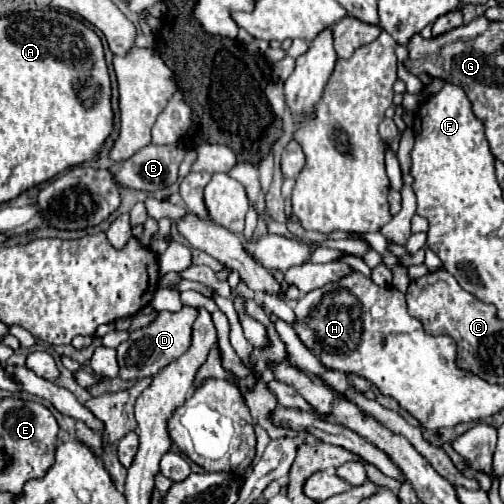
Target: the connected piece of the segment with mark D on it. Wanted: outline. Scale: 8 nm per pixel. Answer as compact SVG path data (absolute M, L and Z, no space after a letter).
M182 307L176 313L158 311L156 319L148 327L132 331L128 341L124 341L118 347L118 365L120 365L118 377L124 381L138 381L140 377L152 377L158 373L158 369L164 369L166 365L176 361L180 355L184 355L190 347L192 327L196 317L198 317L196 307Z

